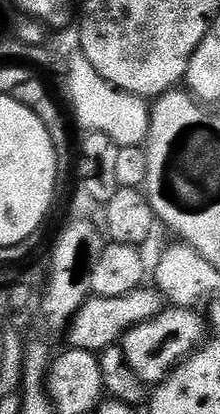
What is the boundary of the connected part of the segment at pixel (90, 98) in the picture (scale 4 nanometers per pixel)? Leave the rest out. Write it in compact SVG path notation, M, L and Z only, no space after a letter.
M81 53L74 54L67 59L67 95L71 98L71 111L75 114L76 121L84 127L82 130L87 133L105 133L105 137L109 137L120 148L146 144L147 134L151 132L151 107L148 100L114 87L112 83L105 81L105 77L101 77L101 73L97 73L97 69L93 69L93 65L89 65L89 57Z

